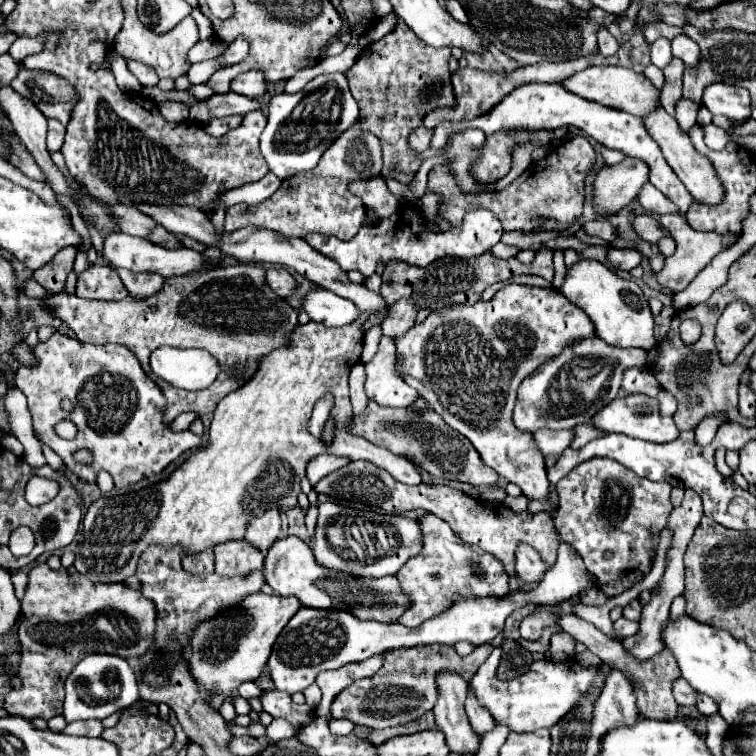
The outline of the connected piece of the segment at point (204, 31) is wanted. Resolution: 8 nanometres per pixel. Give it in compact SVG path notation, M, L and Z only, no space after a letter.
M194 8L192 10L192 18L196 20L196 24L198 24L198 30L200 30L200 36L204 38L204 36L212 36L214 32L212 32L212 24L210 24L210 20L200 12L200 8Z

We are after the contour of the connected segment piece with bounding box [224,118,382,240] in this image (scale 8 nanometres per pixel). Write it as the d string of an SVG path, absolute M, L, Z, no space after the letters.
M360 118L356 120L354 126L350 126L344 134L340 134L340 138L336 138L336 142L332 142L332 146L322 154L320 164L308 172L300 172L288 180L282 182L282 186L272 194L272 198L256 204L256 206L246 206L246 204L234 204L226 210L226 226L224 232L230 234L234 230L240 230L244 226L256 226L256 228L266 228L272 232L278 232L282 236L298 236L304 238L306 234L312 232L320 232L320 234L328 234L328 236L336 236L340 240L348 240L354 238L356 230L360 228L360 224L364 224L364 216L366 216L366 206L364 202L360 202L360 198L356 198L350 190L348 184L354 180L368 180L368 178L378 178L382 174L382 150L380 150L380 140L374 134L368 134L366 130L360 128Z

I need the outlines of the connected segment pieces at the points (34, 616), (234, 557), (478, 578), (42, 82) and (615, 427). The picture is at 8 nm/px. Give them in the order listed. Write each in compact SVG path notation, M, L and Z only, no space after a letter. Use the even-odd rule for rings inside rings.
M46 564L34 566L28 574L28 588L22 598L22 612L24 616L18 624L18 642L22 652L22 660L20 660L22 688L12 690L4 696L2 708L8 714L18 714L24 718L44 718L44 720L62 714L64 682L84 654L102 652L102 654L116 654L120 658L132 660L154 650L156 606L152 604L152 600L144 598L138 590L132 590L126 584L92 584L74 568L50 570ZM100 612L102 612L102 624L100 622L92 624L90 618L98 616Z
M246 540L242 542L224 542L214 548L214 562L216 574L220 576L244 576L252 570L264 568L264 554L258 552L254 546L248 546Z
M426 514L420 520L422 534L424 534L424 548L418 556L410 558L398 572L398 580L402 586L402 592L412 598L412 608L406 610L406 614L398 620L400 624L408 628L416 628L428 618L442 614L448 606L454 604L458 596L478 596L478 598L494 596L504 597L509 592L509 575L503 564L492 554L468 546L466 542L460 542L460 538L454 534L454 530L440 520L434 514Z
M20 66L20 74L12 80L12 88L32 100L46 118L56 118L64 126L68 124L76 106L76 94L68 80Z
M632 394L632 396L626 396L626 398L616 398L614 402L610 402L606 408L602 408L594 416L594 426L604 430L604 432L620 432L620 434L626 434L630 438L640 438L640 440L656 442L656 444L674 442L680 434L674 418L660 414L658 398L650 398L650 396L644 396L644 394Z

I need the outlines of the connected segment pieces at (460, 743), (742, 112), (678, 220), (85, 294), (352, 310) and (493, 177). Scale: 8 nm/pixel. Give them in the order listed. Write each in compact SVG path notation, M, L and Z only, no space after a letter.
M440 672L438 678L438 700L434 706L436 726L444 732L446 744L454 752L474 752L480 746L478 734L472 730L466 714L464 700L468 682L456 672Z
M714 82L704 88L702 104L712 114L724 114L734 120L744 120L750 116L750 94L738 86L728 86L724 82Z
M662 216L660 218L660 224L672 234L672 238L676 240L676 254L674 256L670 256L670 258L666 258L666 262L664 262L664 268L658 272L658 276L656 276L656 280L658 280L658 284L662 286L662 288L670 288L672 292L680 292L680 290L684 290L690 282L692 282L692 278L718 254L718 252L722 252L722 250L726 250L726 248L730 248L736 240L738 240L738 236L732 236L732 234L716 234L716 232L696 232L696 230L692 230L690 226L688 226L688 222L682 218L682 216Z
M100 262L78 274L76 296L88 300L124 300L128 290L118 274Z
M312 290L304 298L304 312L310 320L320 322L324 326L346 326L348 322L356 322L360 318L360 310L350 302L344 300L328 290Z
M494 134L482 148L482 158L474 166L476 182L496 182L510 172L510 150L514 146L512 134Z

